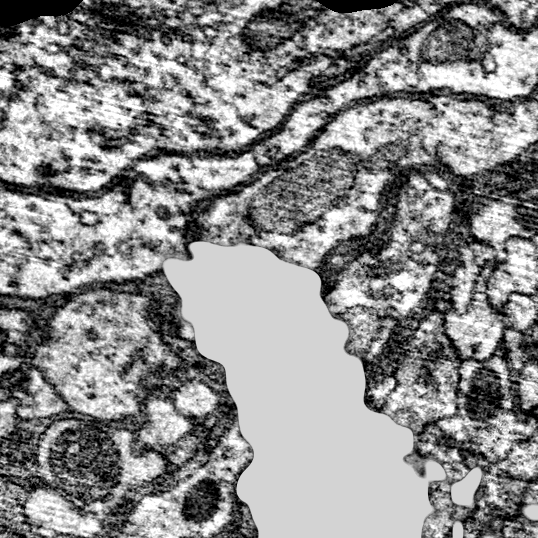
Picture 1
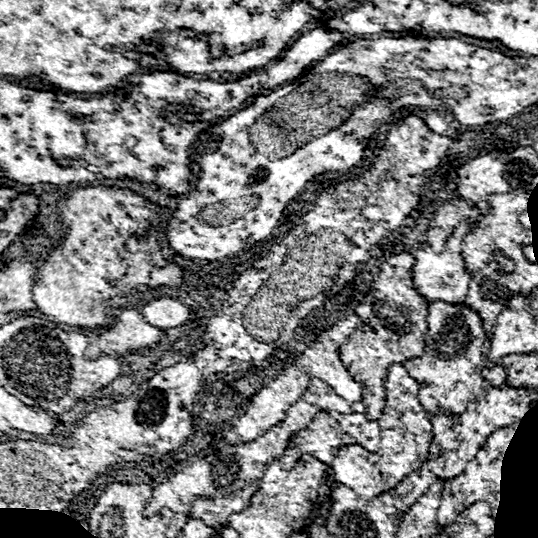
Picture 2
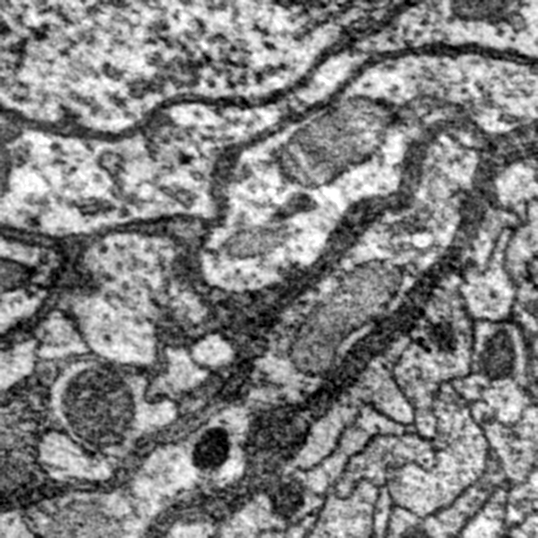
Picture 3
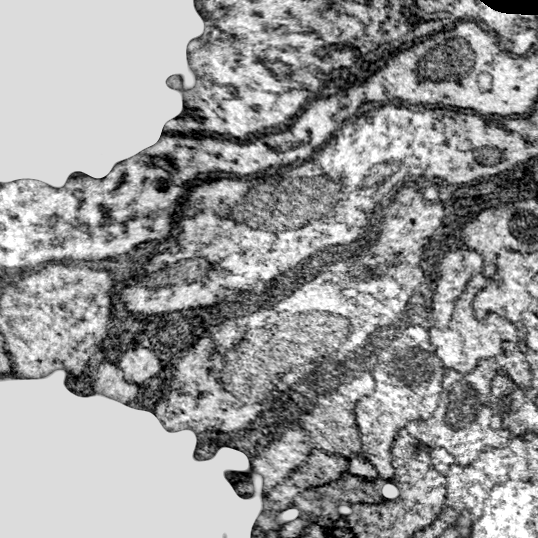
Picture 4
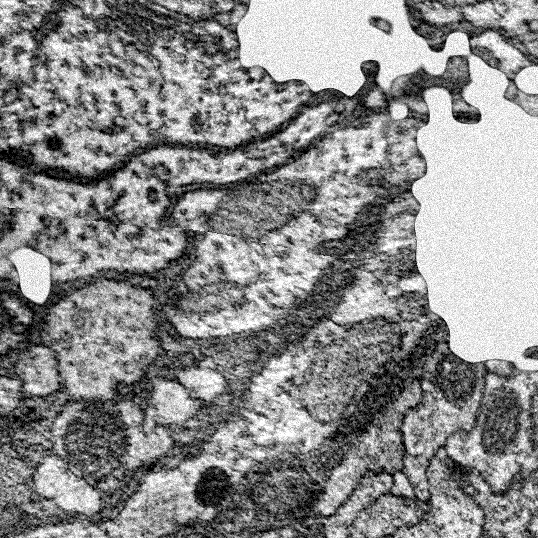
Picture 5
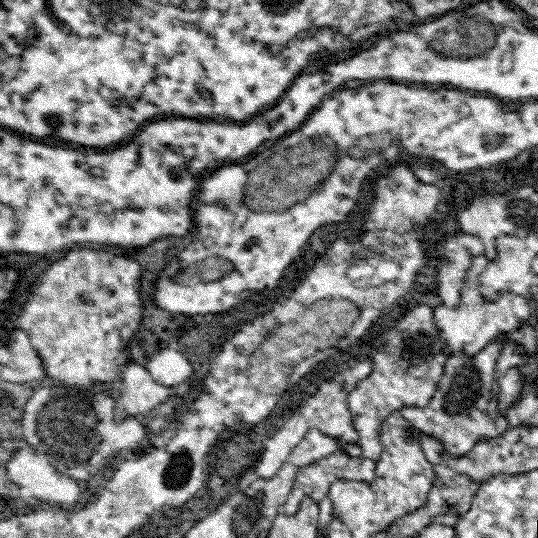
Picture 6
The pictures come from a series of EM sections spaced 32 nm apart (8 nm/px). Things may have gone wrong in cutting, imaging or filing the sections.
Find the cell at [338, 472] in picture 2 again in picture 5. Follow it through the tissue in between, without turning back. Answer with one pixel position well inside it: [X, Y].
[452, 523]

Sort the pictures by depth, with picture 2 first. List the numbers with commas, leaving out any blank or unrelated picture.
2, 3, 1, 6, 4, 5

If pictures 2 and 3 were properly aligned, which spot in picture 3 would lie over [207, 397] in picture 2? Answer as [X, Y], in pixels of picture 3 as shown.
[263, 437]

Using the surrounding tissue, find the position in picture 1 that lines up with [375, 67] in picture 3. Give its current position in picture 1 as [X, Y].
[349, 113]

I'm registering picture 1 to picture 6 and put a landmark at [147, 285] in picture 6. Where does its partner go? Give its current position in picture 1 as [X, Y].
[155, 318]

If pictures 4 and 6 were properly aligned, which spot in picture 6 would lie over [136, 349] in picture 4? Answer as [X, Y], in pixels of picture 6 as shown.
[160, 349]

